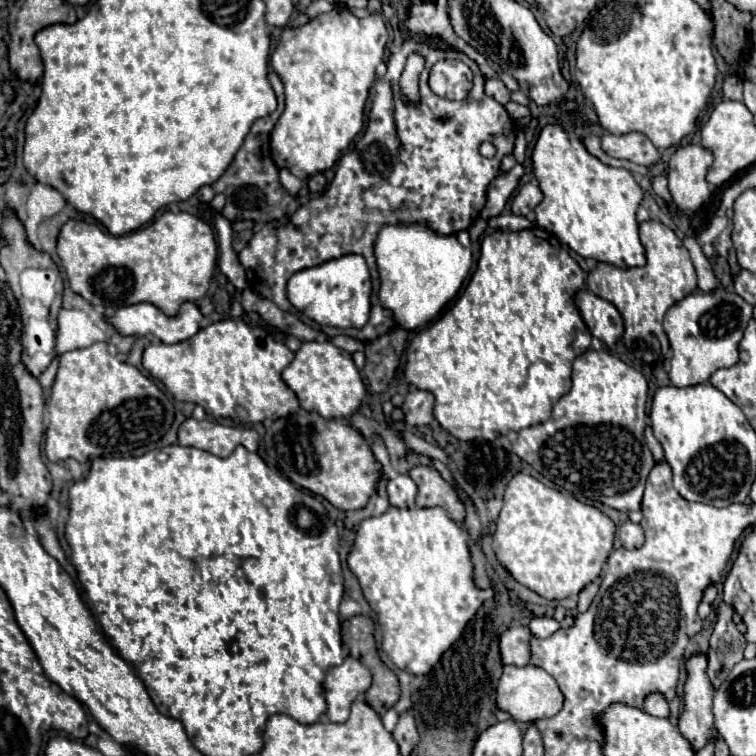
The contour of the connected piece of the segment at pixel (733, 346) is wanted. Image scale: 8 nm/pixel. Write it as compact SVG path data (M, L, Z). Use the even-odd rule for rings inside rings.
M717 288L711 294L693 292L685 300L677 302L665 314L665 332L673 350L669 378L677 388L703 384L719 368L731 368L739 360L739 342L745 324L753 318L753 306L747 304L735 292Z

